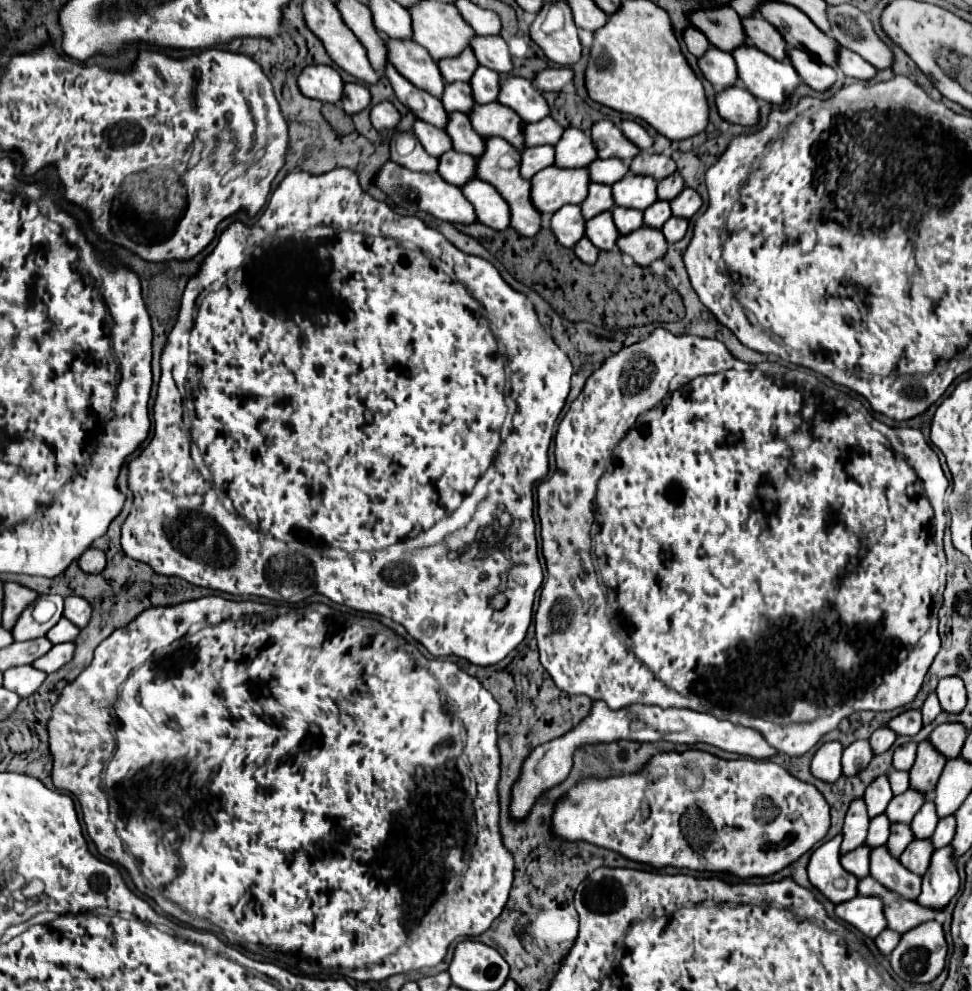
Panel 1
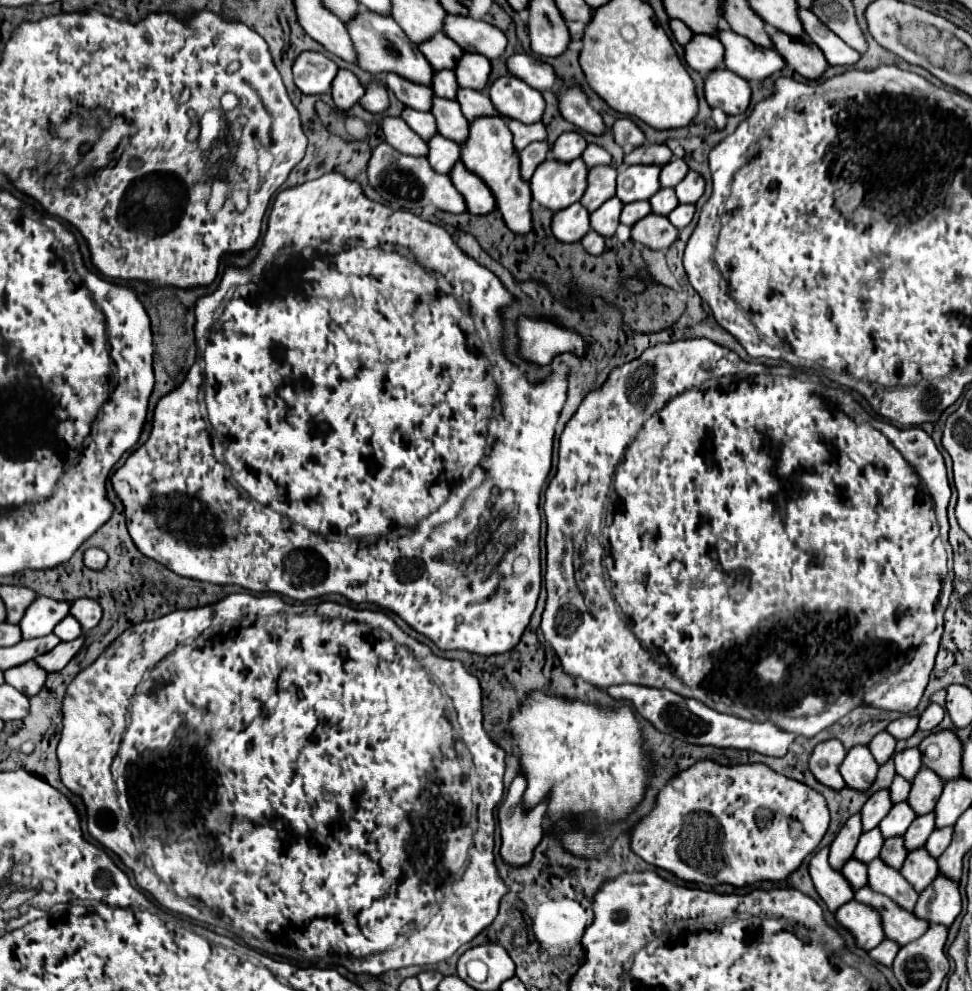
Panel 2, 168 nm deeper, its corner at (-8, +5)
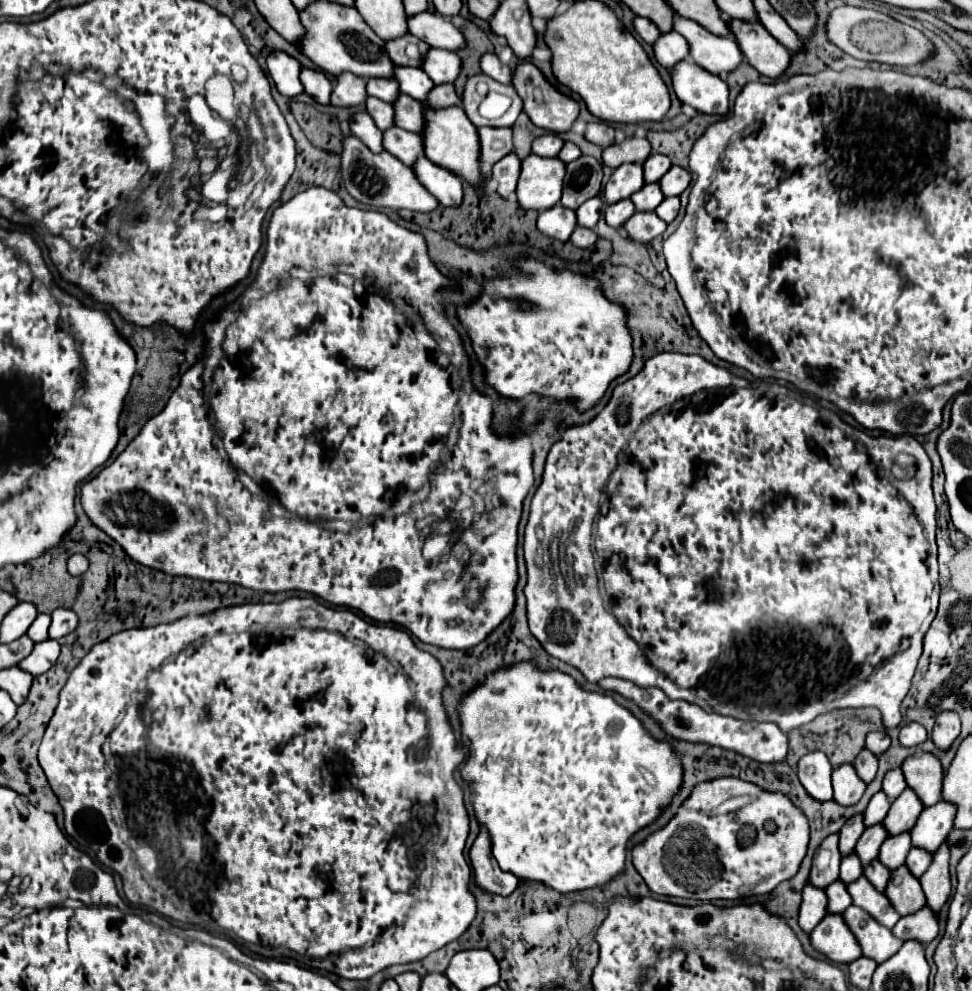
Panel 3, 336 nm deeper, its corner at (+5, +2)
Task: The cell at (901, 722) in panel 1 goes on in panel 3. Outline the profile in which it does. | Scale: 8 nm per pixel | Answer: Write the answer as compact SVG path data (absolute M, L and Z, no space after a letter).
M870 732L866 736L866 748L872 752L872 754L882 754L886 752L890 746L890 736L886 732Z

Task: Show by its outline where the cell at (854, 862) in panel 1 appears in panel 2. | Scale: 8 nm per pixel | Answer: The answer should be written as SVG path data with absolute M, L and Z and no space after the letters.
M849 859L843 865L843 875L847 877L847 881L851 881L853 889L861 889L863 885L867 885L867 865L859 859Z

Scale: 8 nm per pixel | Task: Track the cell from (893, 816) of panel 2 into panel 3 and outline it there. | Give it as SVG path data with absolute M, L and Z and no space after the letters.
M876 824L874 828L866 828L856 844L856 856L862 862L862 868L866 868L876 856L882 846L882 842L888 838L888 832L882 828L882 824Z

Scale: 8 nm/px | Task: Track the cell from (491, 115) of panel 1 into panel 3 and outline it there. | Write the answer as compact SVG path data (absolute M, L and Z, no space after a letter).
M438 84L428 92L428 100L426 102L432 108L448 108L448 106L456 106L458 96L456 96L452 84Z

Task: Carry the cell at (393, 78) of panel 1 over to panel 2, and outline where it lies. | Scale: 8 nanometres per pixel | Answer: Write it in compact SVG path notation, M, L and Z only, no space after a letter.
M387 73L385 75L387 87L397 95L397 99L411 109L419 109L419 111L431 111L431 103L433 103L433 89L425 87L425 85L415 85L411 81L407 81L405 77L399 77L397 73Z

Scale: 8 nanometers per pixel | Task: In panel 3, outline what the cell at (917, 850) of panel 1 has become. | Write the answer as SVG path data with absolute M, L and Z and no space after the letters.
M906 866L892 872L892 880L886 888L886 898L900 916L910 916L926 906L926 896L918 878L914 878Z

